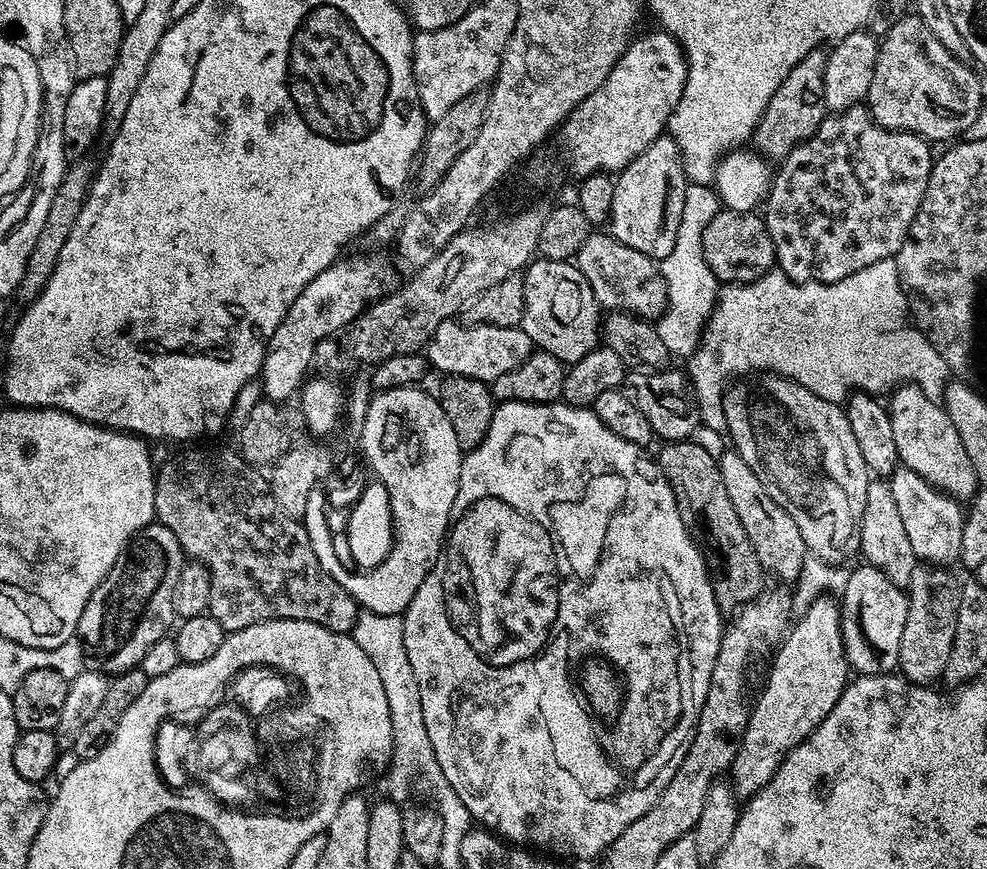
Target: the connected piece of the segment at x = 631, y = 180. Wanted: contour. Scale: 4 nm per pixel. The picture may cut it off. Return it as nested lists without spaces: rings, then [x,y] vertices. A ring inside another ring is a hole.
[[[660,135],[649,148],[638,154],[638,158],[620,169],[615,181],[610,235],[630,246],[630,250],[638,250],[638,254],[646,254],[652,260],[661,262],[674,248],[689,184],[676,141],[671,135]]]

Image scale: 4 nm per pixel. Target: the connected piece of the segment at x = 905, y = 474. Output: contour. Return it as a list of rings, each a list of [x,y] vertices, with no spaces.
[[[897,467],[890,477],[890,483],[894,502],[898,502],[898,515],[902,517],[917,561],[928,566],[948,566],[952,559],[955,561],[962,546],[965,509],[952,497],[935,488],[926,477],[909,468]]]

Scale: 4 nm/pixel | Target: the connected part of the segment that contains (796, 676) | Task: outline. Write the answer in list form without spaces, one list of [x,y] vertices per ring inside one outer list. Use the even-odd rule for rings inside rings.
[[[832,598],[818,599],[795,624],[783,637],[784,645],[776,652],[764,693],[757,700],[755,697],[751,705],[748,727],[730,769],[730,783],[740,798],[752,797],[766,786],[766,782],[770,782],[770,778],[774,778],[789,750],[797,748],[824,721],[826,714],[834,710],[850,680],[840,633],[839,603]]]

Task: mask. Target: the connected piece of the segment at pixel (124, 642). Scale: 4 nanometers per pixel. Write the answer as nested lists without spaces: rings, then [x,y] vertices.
[[[159,522],[141,528],[128,541],[112,569],[90,594],[76,627],[87,671],[102,672],[109,678],[117,676],[137,667],[146,650],[169,635],[174,624],[172,594],[185,563],[178,538]]]

